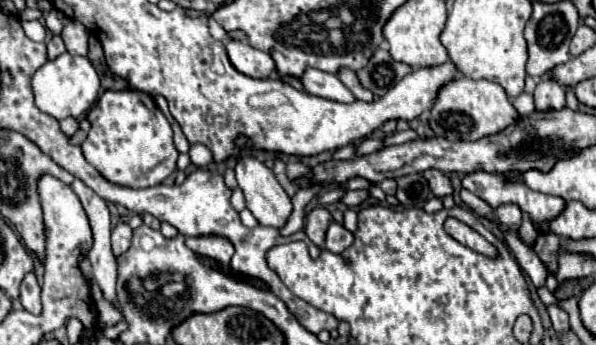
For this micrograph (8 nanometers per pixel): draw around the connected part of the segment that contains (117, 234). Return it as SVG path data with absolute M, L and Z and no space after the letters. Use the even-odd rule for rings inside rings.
M117 224L111 232L111 244L113 244L113 254L115 258L119 258L121 254L125 254L131 246L131 238L133 238L133 230L127 224Z

